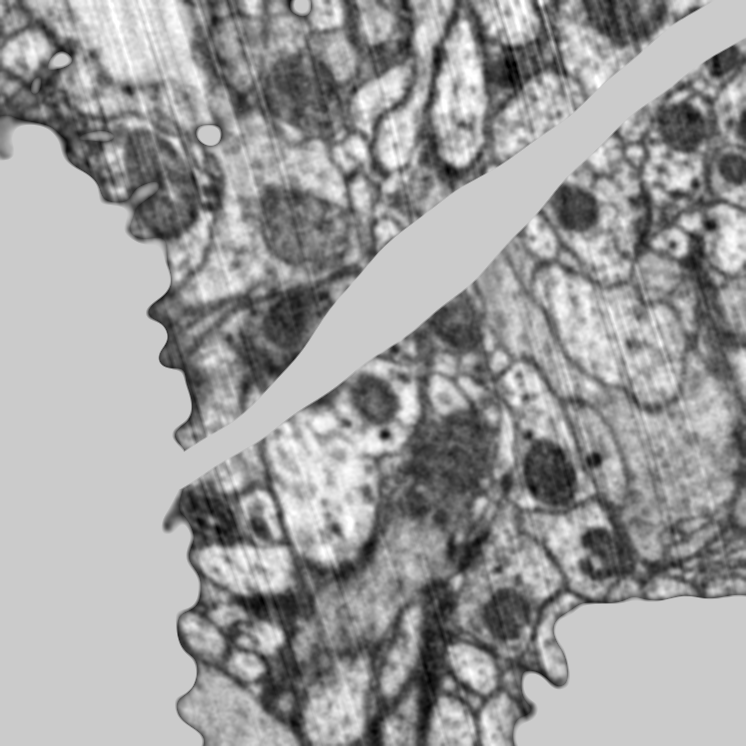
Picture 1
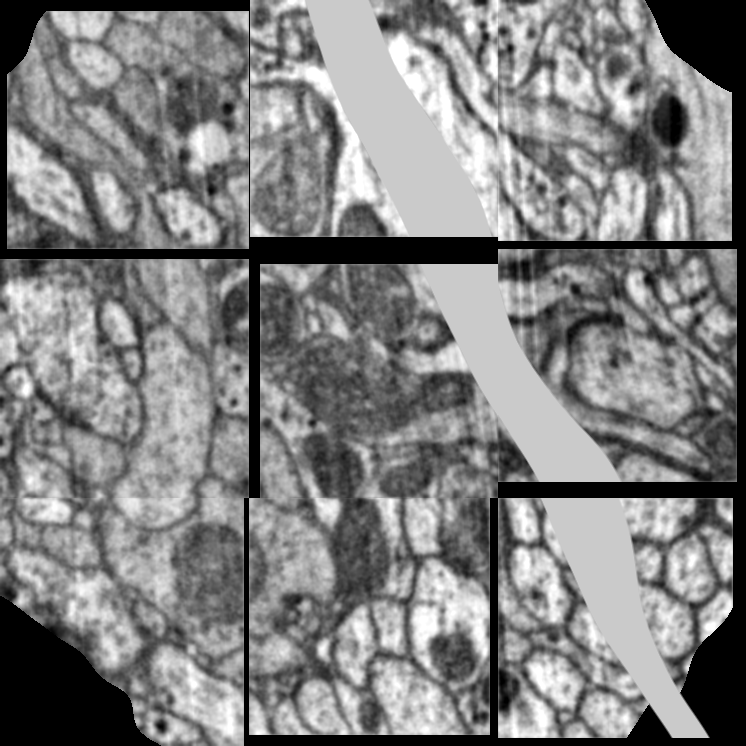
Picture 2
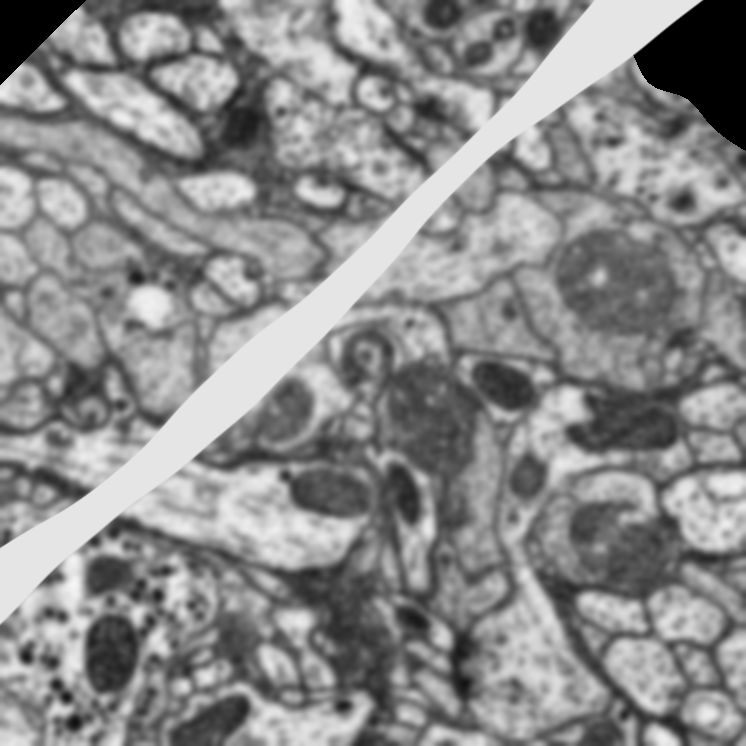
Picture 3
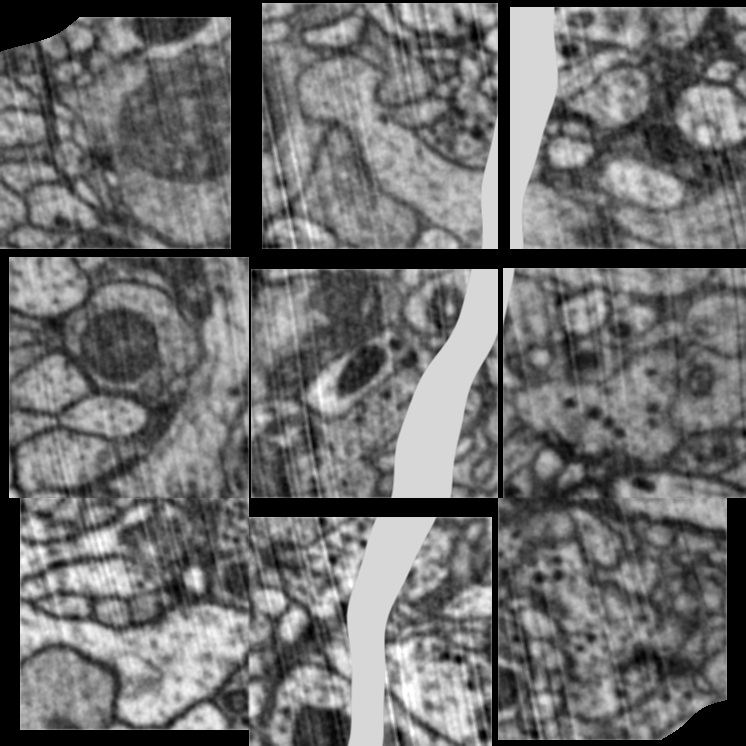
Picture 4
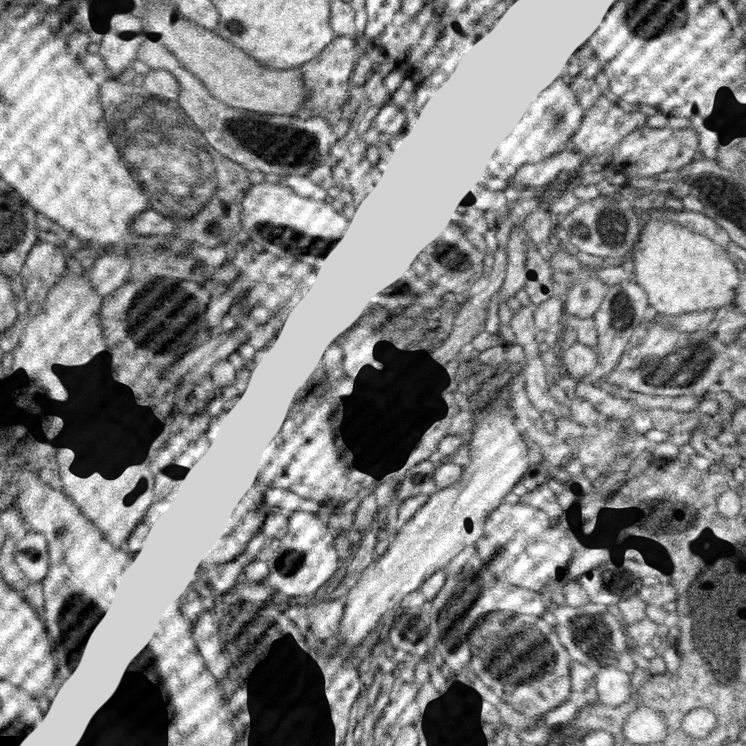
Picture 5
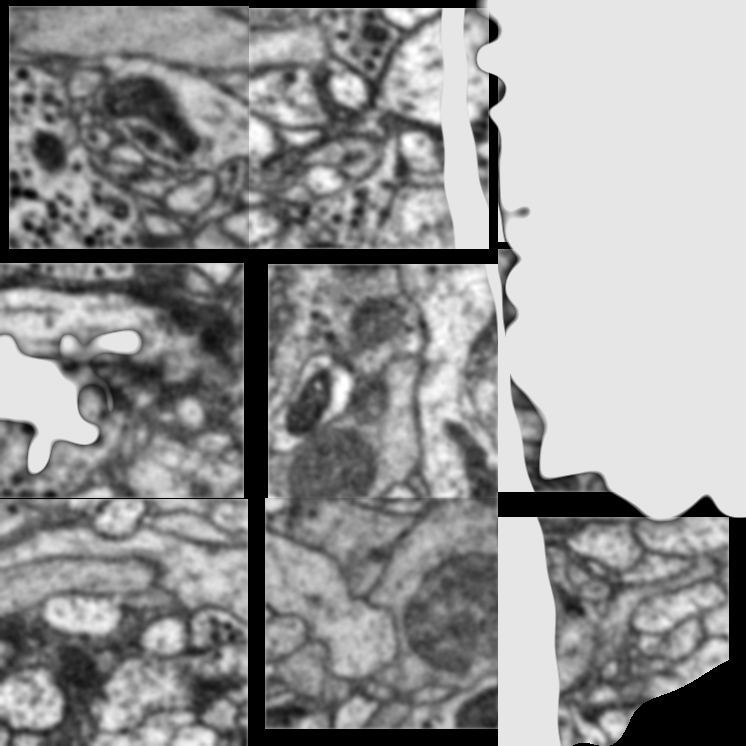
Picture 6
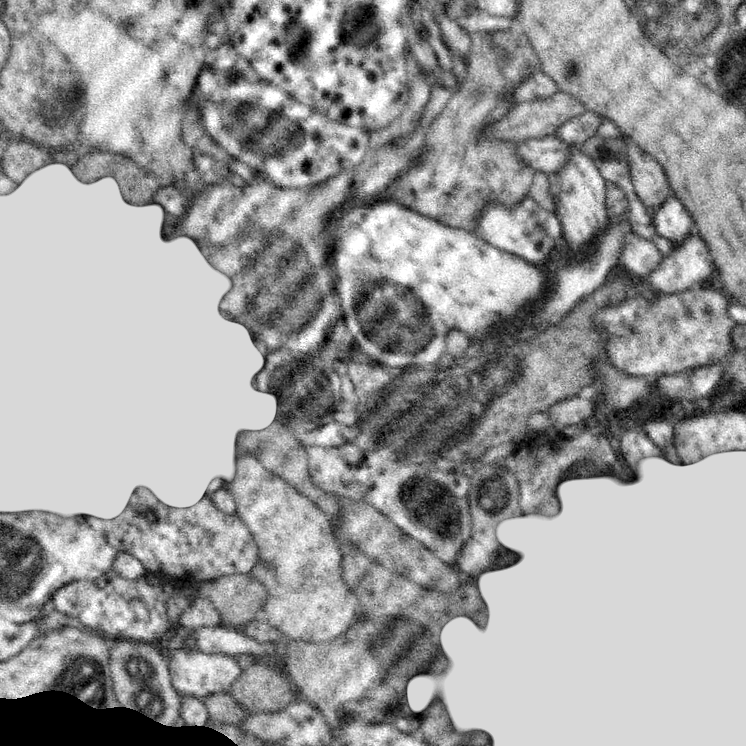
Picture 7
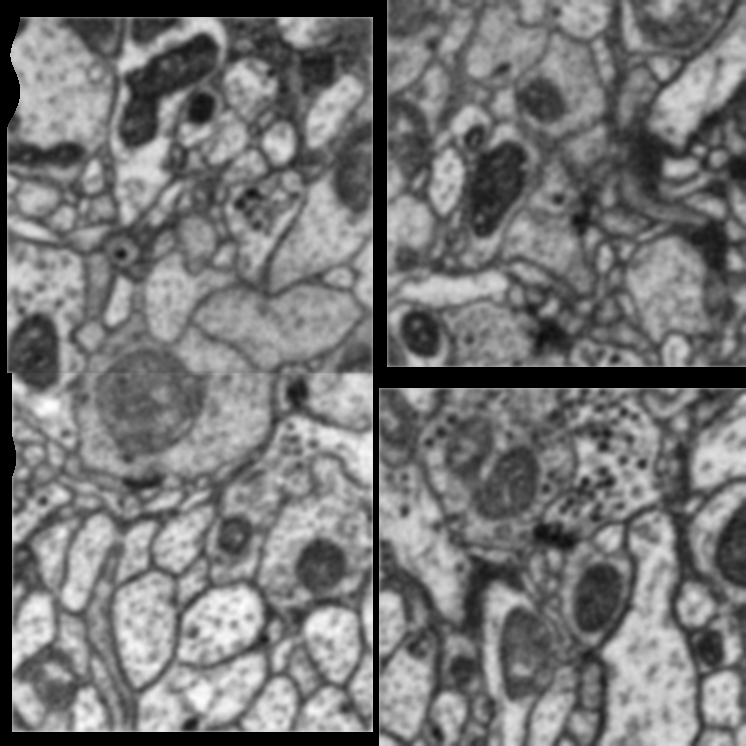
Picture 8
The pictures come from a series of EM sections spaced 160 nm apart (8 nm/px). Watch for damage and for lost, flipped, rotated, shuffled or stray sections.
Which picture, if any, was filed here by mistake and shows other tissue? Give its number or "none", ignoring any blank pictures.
5

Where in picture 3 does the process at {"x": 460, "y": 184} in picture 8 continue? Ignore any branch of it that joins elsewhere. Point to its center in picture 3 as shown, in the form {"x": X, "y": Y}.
{"x": 235, "y": 277}

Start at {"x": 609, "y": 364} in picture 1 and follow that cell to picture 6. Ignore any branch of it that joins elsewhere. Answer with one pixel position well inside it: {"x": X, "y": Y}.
{"x": 360, "y": 639}

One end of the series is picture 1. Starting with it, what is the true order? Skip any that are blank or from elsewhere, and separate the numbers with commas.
1, 7, 2, 3, 6, 4, 8

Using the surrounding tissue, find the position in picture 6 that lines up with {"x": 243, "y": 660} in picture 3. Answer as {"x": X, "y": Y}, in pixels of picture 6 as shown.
{"x": 184, "y": 183}

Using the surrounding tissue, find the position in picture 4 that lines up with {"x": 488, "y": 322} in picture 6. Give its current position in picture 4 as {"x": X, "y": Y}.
{"x": 154, "y": 432}

